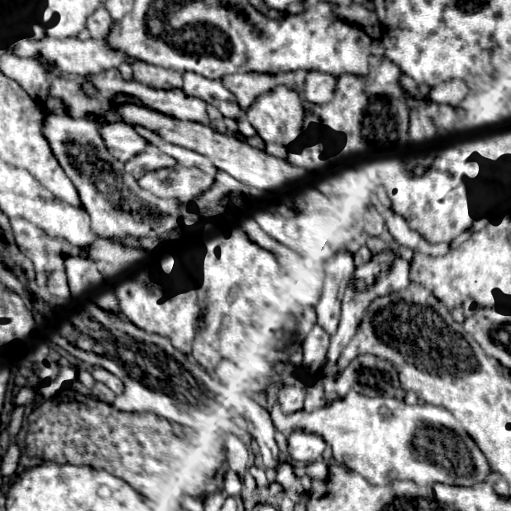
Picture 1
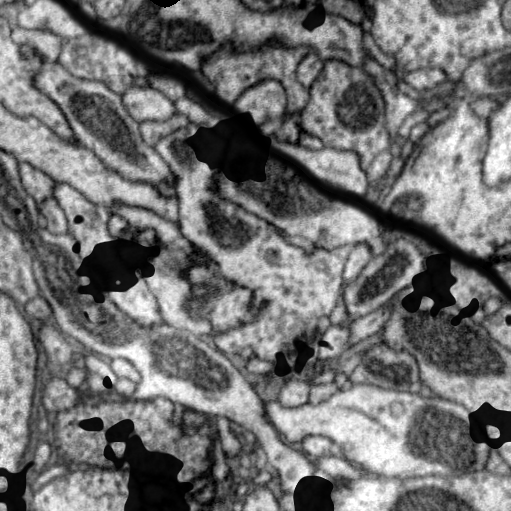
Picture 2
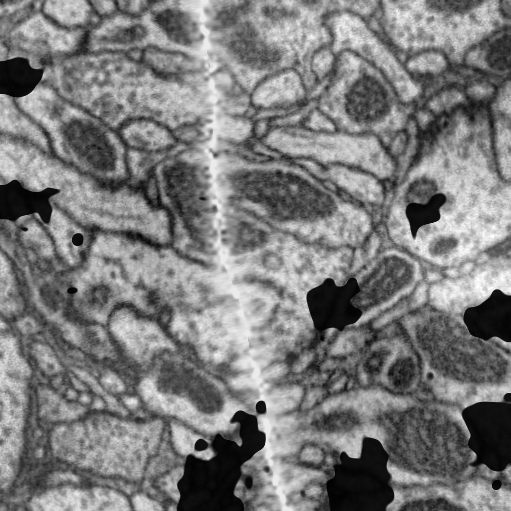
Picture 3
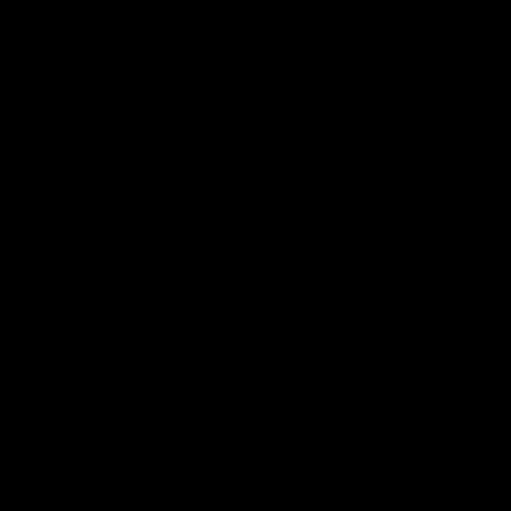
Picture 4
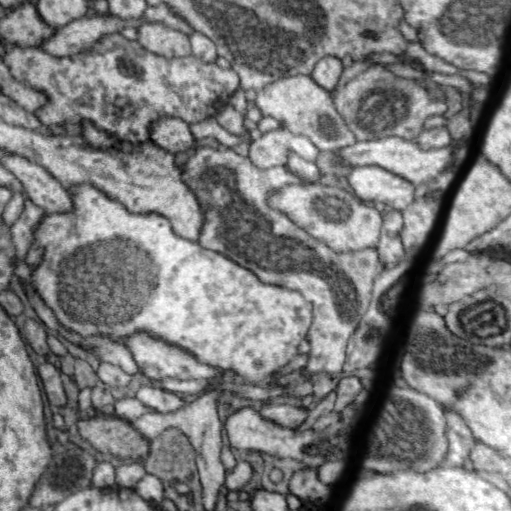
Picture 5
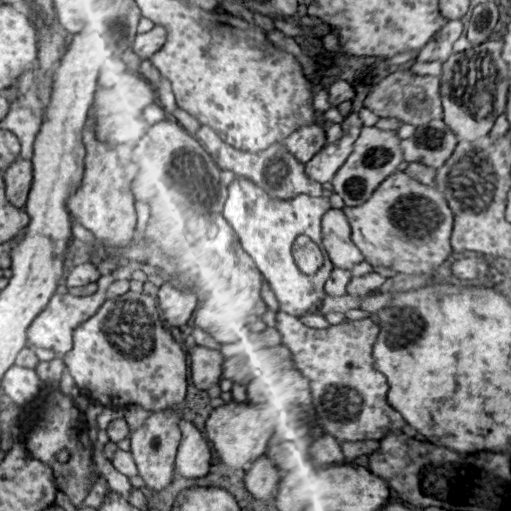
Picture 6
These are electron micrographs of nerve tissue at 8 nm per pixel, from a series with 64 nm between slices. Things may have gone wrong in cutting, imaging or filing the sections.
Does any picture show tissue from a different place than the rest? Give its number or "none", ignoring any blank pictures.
6

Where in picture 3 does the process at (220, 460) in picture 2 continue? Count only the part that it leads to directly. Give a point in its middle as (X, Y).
(188, 444)

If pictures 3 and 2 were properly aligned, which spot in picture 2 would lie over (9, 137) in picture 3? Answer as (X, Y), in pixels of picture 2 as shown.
(21, 115)

